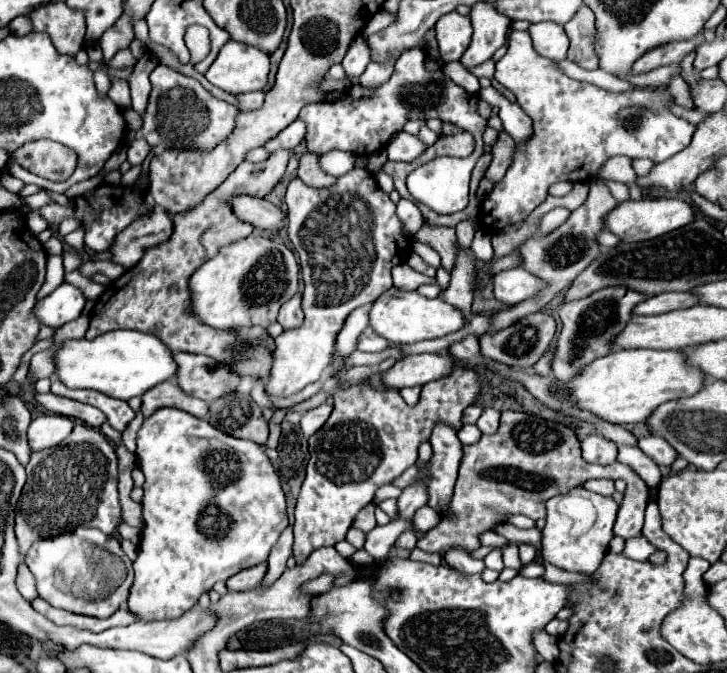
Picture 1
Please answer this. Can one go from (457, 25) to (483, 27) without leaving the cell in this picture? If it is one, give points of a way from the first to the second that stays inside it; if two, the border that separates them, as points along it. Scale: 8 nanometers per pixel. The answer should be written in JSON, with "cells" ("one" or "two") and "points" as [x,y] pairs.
{"cells":"two","points":[[460,61],[462,59],[462,56],[464,55],[464,52],[468,49],[468,46],[470,45],[472,39],[473,26],[469,16]]}

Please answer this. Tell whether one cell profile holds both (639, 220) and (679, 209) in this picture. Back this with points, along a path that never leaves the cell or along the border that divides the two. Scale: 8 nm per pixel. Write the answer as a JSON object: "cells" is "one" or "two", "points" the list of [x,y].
{"cells":"one","points":[[653,216]]}

